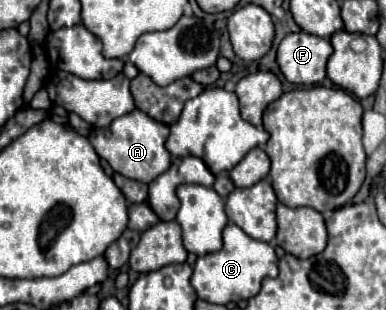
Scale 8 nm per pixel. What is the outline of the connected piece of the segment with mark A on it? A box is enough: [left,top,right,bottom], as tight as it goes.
[89,110,171,182]

